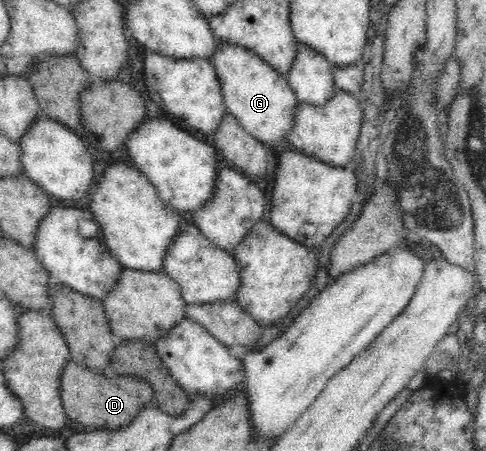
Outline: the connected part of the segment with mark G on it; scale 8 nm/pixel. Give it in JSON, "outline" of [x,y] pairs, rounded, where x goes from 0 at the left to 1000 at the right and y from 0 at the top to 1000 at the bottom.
{"outline":[[[449,89],[432,133],[442,149],[453,182],[465,248],[477,253],[521,306],[533,310],[545,324],[574,319],[584,308],[591,313],[593,293],[605,277],[613,222],[588,171],[541,137],[541,131],[529,124],[525,115],[475,95],[455,95]]]}

